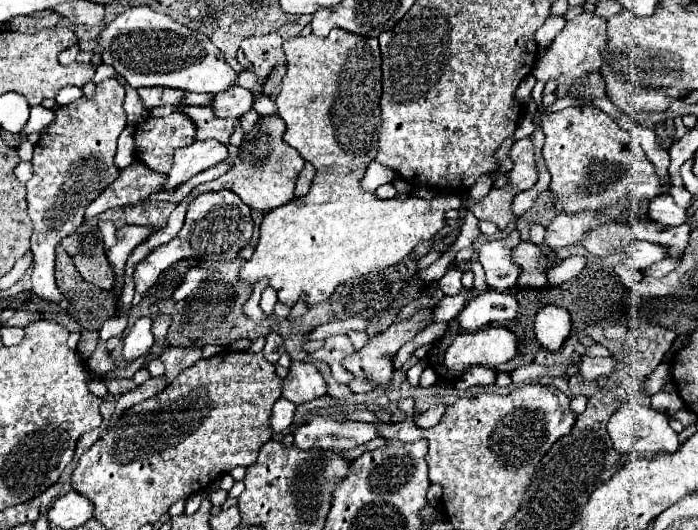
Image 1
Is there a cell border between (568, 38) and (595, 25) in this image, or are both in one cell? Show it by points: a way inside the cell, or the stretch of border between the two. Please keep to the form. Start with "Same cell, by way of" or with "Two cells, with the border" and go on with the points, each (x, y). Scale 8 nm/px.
Same cell, by way of (583, 33)

